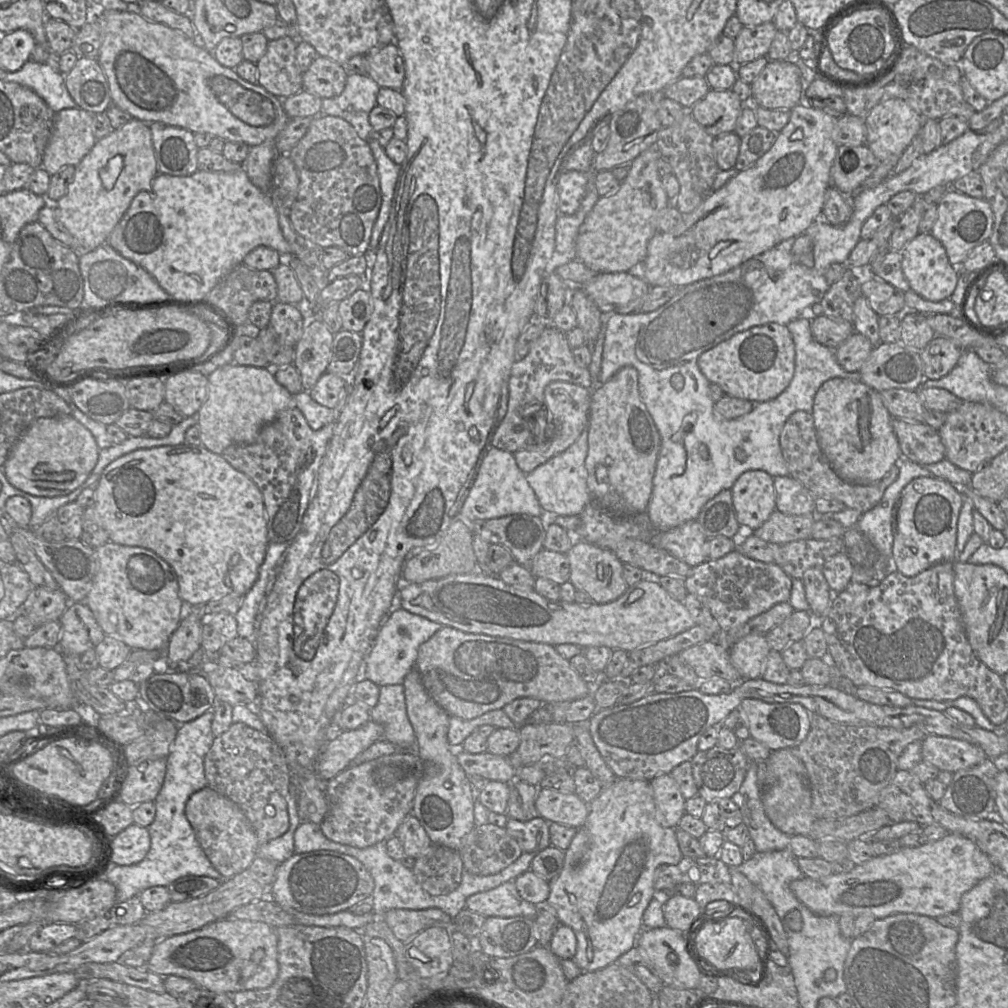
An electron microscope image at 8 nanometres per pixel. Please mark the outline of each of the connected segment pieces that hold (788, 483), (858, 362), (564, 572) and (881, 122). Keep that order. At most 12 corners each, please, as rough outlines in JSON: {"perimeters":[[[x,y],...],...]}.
{"perimeters":[[[790,475],[774,477],[776,509],[815,513],[814,495]],[[853,332],[835,350],[839,365],[859,372],[874,345]],[[542,549],[532,575],[558,585],[570,579],[566,554]],[[890,98],[865,118],[866,145],[879,162],[901,156],[924,118]]]}

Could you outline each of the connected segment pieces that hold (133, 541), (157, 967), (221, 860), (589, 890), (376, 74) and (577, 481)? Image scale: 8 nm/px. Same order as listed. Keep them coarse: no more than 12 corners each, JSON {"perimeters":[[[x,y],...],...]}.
{"perimeters":[[[186,443],[112,461],[109,540],[150,549],[187,608],[245,596],[269,545],[264,498]],[[224,918],[162,938],[147,970],[215,993],[276,979],[277,935]],[[207,786],[185,816],[224,879],[260,845],[237,804]],[[650,781],[589,804],[546,905],[593,972],[637,945],[683,855]],[[395,42],[365,54],[367,74],[402,90],[404,61]],[[589,422],[564,452],[526,474],[544,516],[579,516]]]}

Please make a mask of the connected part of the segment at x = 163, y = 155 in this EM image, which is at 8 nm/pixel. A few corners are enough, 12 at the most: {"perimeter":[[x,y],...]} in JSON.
{"perimeter":[[149,125],[159,173],[198,170],[194,133]]}

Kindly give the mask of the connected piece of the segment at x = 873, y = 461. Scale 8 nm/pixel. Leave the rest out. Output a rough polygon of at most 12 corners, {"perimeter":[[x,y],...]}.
{"perimeter":[[831,378],[812,415],[847,483],[876,483],[904,458],[880,393]]}

